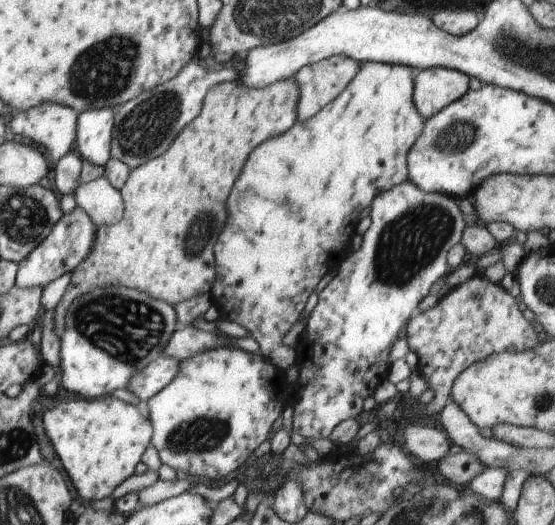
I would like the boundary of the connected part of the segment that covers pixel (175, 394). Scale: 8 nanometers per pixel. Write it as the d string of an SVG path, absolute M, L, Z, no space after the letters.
M231 344L183 360L175 379L146 402L153 429L150 444L157 449L161 462L178 471L180 476L189 474L199 478L225 477L239 469L269 438L273 423L286 406L279 401L279 389L275 385L271 385L269 391L263 387L267 379L265 363L268 361L261 354L251 354Z

